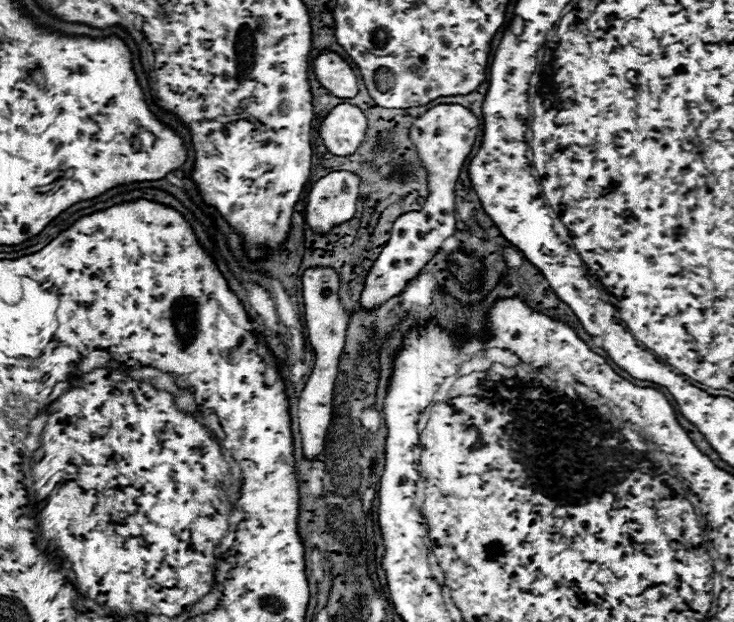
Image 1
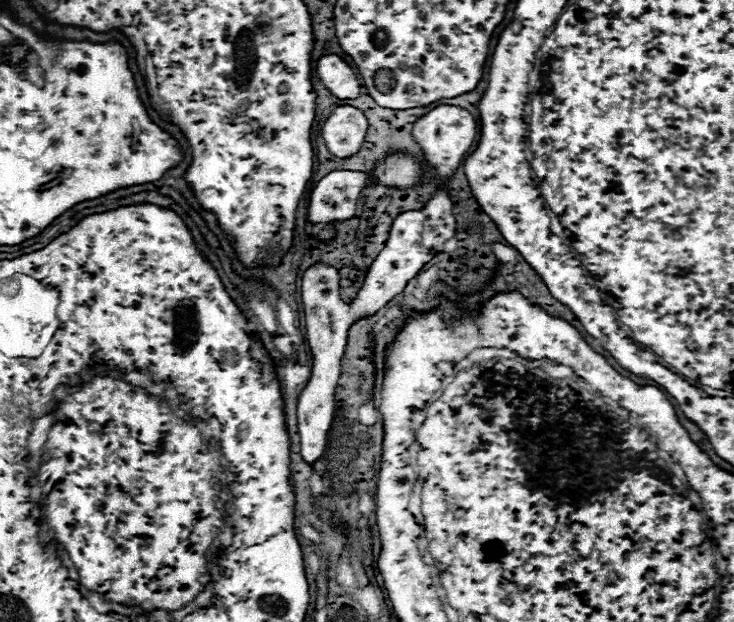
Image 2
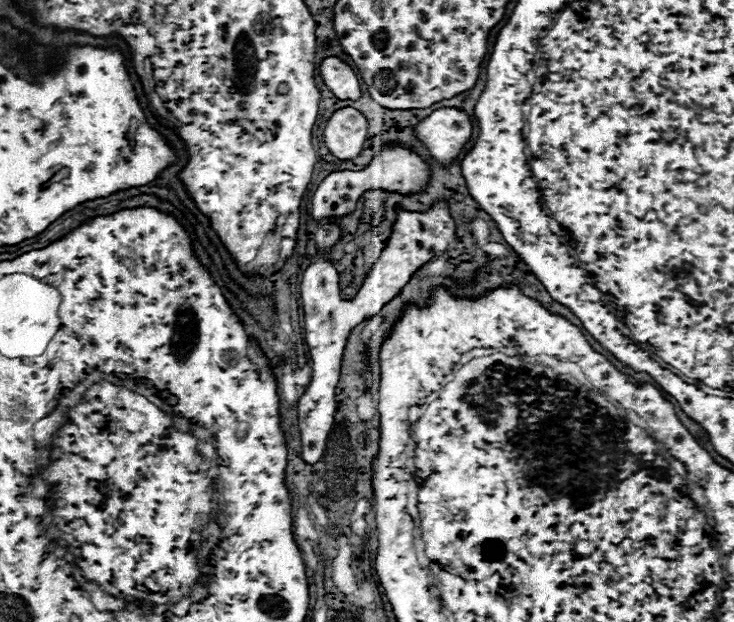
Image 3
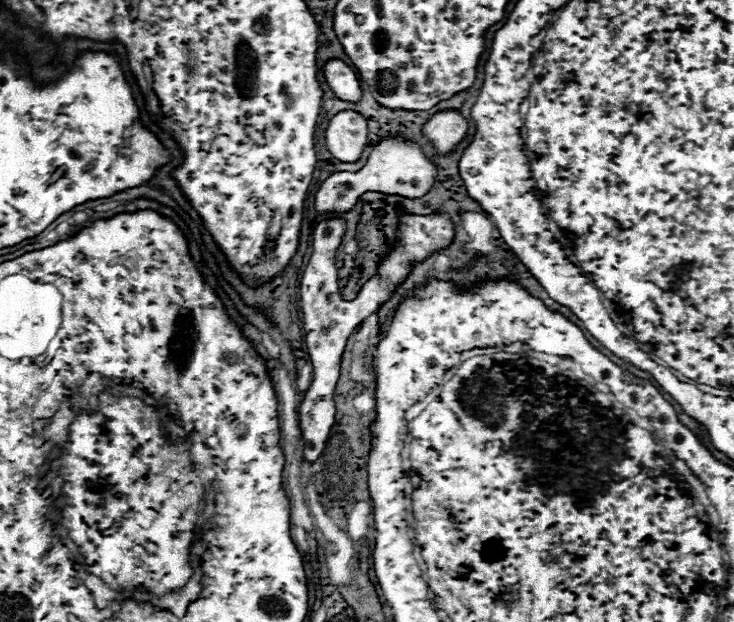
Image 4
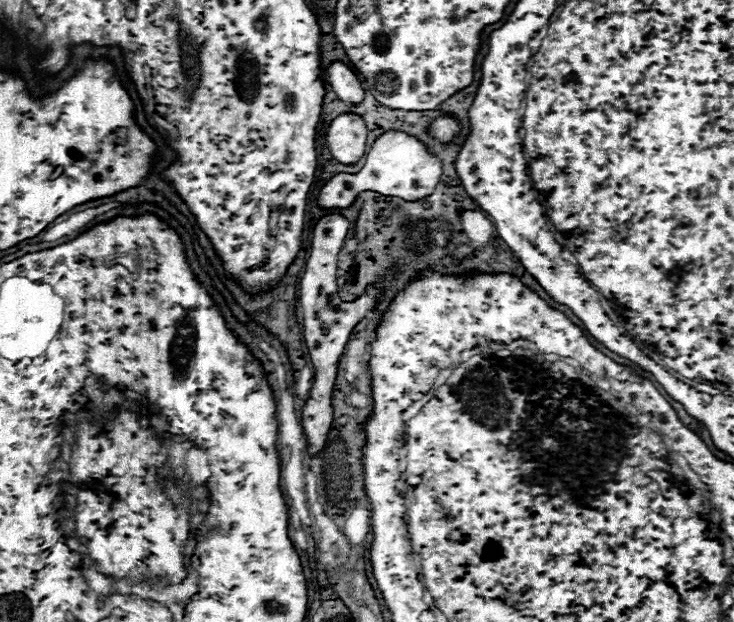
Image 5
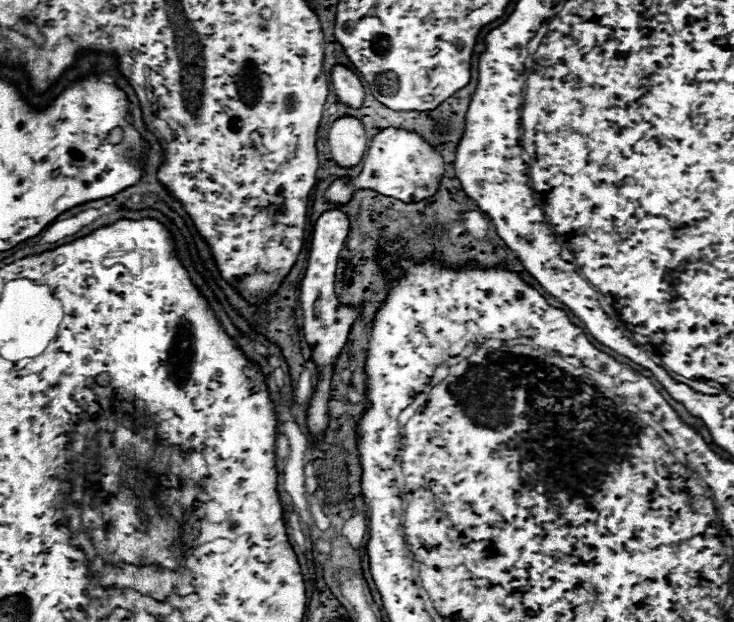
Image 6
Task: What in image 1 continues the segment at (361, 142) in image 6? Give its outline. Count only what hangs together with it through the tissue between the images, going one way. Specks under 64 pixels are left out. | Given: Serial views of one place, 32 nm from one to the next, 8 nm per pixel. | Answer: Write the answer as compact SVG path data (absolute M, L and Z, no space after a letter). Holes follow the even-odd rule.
M338 104L322 120L320 136L328 152L336 156L348 156L360 146L366 126L366 116L358 106Z

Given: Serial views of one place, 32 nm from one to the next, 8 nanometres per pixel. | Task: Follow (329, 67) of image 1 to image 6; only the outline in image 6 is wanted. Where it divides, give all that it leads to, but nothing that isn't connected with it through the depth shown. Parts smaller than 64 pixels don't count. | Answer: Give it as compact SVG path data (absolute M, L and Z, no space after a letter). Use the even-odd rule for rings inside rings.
M334 64L330 70L330 84L334 94L338 96L340 102L352 106L352 108L360 108L360 104L364 102L364 88L362 82L358 80L358 76L348 70L342 64Z

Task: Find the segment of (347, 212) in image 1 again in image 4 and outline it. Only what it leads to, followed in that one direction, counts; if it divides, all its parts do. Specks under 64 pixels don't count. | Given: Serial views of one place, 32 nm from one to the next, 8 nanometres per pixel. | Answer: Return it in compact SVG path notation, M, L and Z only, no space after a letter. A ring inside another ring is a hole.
M384 138L370 154L368 164L358 172L334 172L328 176L316 196L314 196L314 210L316 214L342 214L354 208L360 194L366 190L384 192L384 194L398 194L404 198L418 198L424 196L436 178L436 166L430 158L420 152L420 146L410 140L402 138Z

